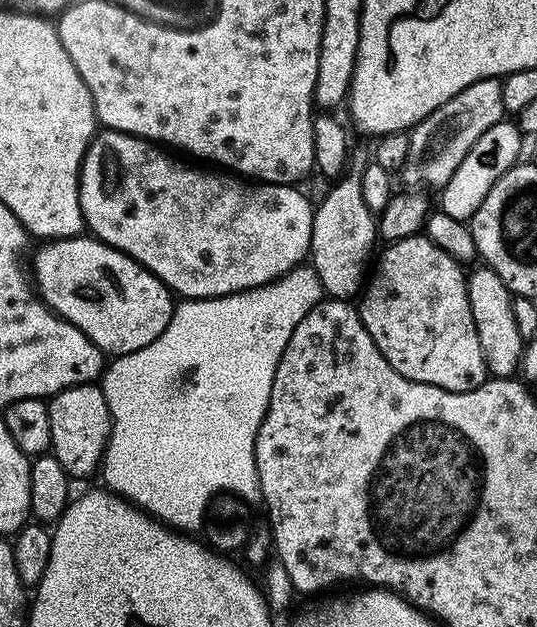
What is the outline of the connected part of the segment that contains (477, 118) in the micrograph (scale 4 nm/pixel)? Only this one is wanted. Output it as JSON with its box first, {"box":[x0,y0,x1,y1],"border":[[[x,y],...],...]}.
{"box":[399,79,506,189],"border":[[[483,79],[455,94],[438,106],[429,117],[416,123],[410,131],[409,154],[399,170],[399,177],[411,189],[441,189],[453,177],[457,165],[486,129],[500,123],[506,116],[503,103],[502,80]]]}

